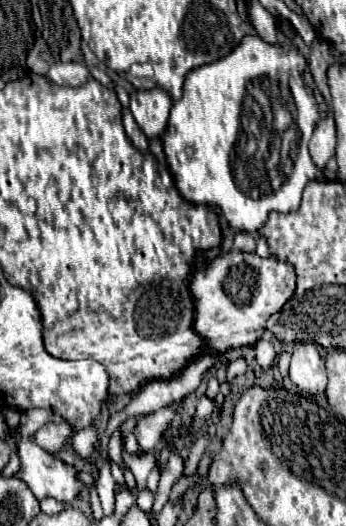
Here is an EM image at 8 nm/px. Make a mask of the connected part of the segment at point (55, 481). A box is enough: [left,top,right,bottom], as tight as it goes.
[17,434,83,502]

